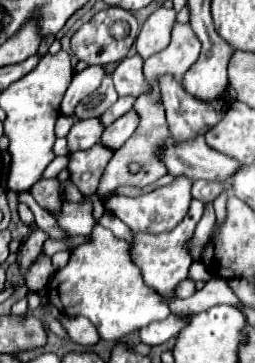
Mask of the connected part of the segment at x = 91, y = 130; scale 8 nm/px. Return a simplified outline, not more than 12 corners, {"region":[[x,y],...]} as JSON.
{"region":[[98,119],[76,121],[66,135],[68,153],[90,149],[104,127]]}

